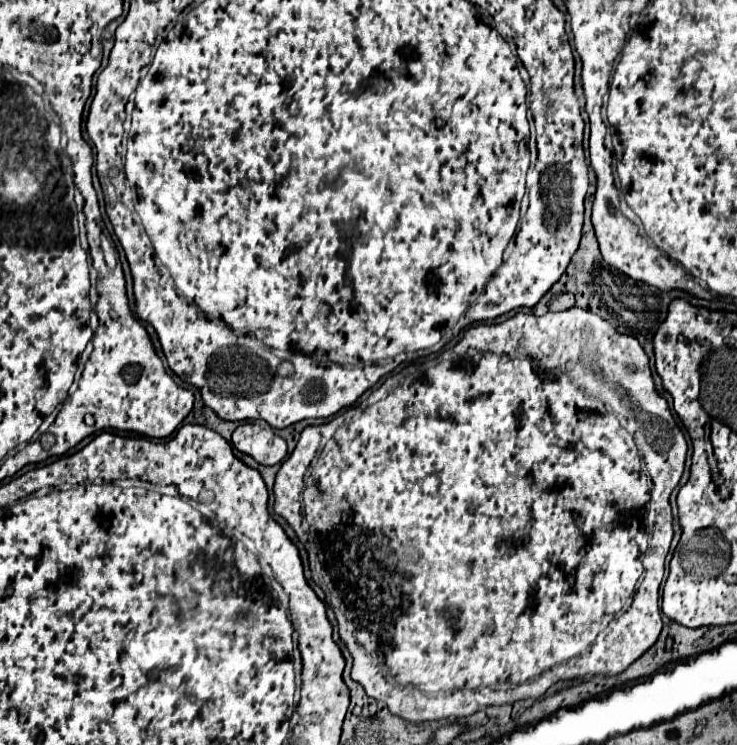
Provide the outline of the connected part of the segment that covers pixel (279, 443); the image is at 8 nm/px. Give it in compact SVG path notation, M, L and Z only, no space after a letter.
M243 423L233 431L233 447L249 457L253 457L259 465L277 465L287 457L287 443L271 429L261 425Z

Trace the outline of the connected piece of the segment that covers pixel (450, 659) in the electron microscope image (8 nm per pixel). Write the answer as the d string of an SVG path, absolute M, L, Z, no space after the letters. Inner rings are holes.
M579 307L561 313L545 313L541 317L517 313L499 325L469 327L463 339L441 357L421 365L409 365L389 379L397 381L397 385L389 389L385 399L373 403L365 401L345 411L345 427L339 427L339 421L335 419L327 425L307 427L291 457L281 463L275 479L275 513L293 527L307 549L313 581L323 589L327 605L335 611L339 637L353 657L351 679L363 685L369 697L383 701L393 715L407 721L433 721L447 717L461 719L487 705L503 705L529 697L537 699L559 679L623 673L657 641L661 633L659 585L674 534L669 495L683 475L687 453L687 441L677 427L667 401L655 389L649 357L639 341L631 335L617 333L605 319ZM325 429L331 431L327 431L323 443L321 433L325 433ZM639 475L645 475L645 479L651 481L651 499L649 487ZM647 516L653 516L651 539L645 525ZM641 575L643 585L631 605L623 611Z

